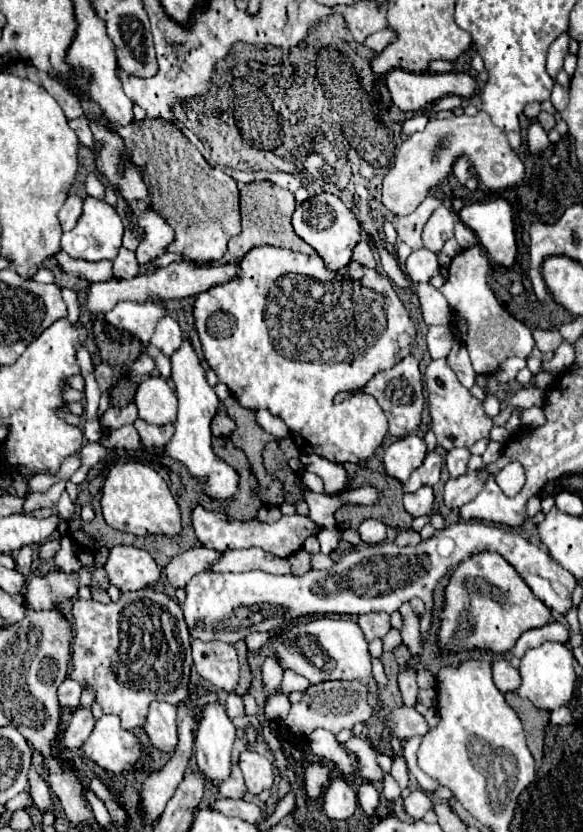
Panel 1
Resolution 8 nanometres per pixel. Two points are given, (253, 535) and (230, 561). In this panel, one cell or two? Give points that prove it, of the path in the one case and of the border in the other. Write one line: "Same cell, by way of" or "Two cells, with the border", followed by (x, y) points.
Two cells, with the border (221, 554), (232, 549), (257, 547), (262, 548), (265, 552), (269, 552), (269, 554), (273, 554), (273, 556), (277, 556), (277, 558), (287, 559)

